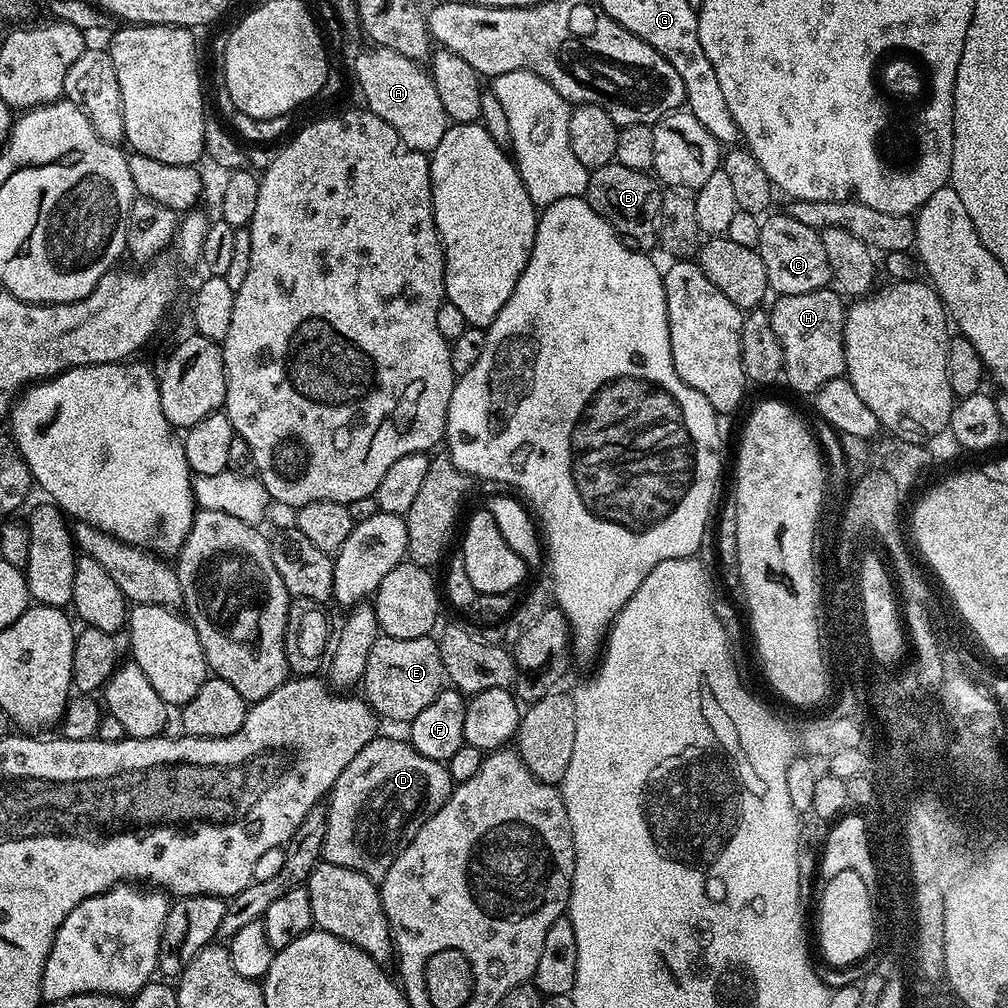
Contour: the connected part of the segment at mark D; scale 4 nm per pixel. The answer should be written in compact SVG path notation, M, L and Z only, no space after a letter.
M377 735L350 758L327 797L323 859L334 866L358 870L371 880L383 880L394 858L406 850L414 834L448 801L453 787L441 761L418 754L407 739Z

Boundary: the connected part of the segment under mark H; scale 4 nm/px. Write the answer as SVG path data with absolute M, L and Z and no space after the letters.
M831 287L819 288L816 292L806 294L790 294L789 296L776 296L776 305L770 308L774 334L778 334L778 342L782 346L784 359L783 383L788 383L796 392L815 394L819 388L826 386L834 378L844 376L844 317L846 304L839 291Z

